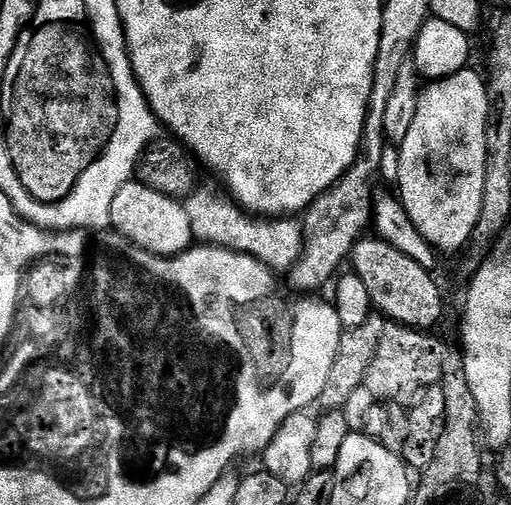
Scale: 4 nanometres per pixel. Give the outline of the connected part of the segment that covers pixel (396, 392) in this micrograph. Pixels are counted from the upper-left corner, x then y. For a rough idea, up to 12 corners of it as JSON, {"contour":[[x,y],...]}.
{"contour":[[387,324],[365,389],[409,406],[442,380],[447,346]]}

